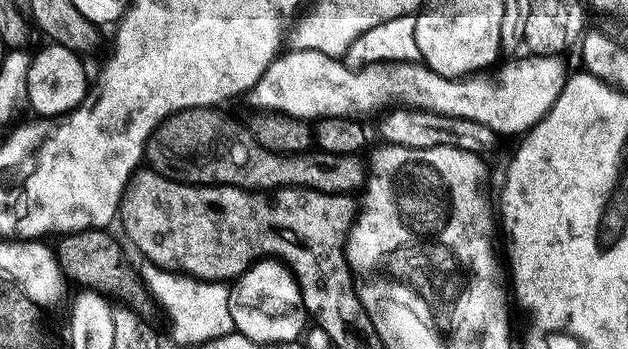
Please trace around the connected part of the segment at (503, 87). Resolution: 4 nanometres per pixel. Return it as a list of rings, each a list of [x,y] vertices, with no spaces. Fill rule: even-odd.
[[[291,49],[272,61],[252,91],[247,93],[246,100],[253,104],[253,109],[282,112],[285,116],[309,122],[330,116],[360,120],[375,112],[387,113],[389,109],[416,109],[472,119],[484,123],[501,137],[519,137],[529,132],[562,94],[570,77],[564,59],[563,55],[524,54],[509,59],[512,60],[509,64],[501,63],[479,74],[452,79],[435,73],[423,62],[394,61],[350,69],[343,59],[327,56],[318,50]]]

